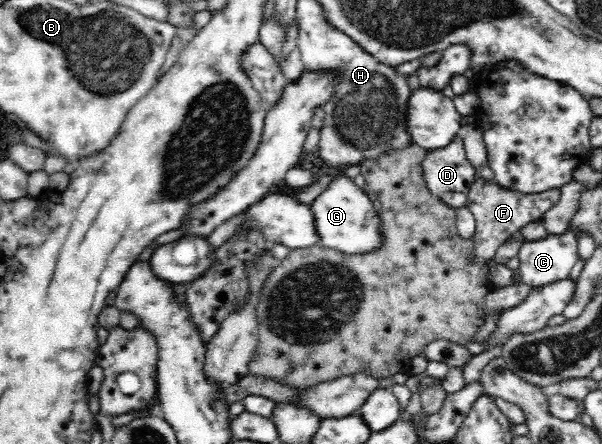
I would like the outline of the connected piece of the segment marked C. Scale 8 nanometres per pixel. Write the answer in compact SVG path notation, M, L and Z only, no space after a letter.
M567 232L563 235L549 235L541 241L525 242L518 257L520 258L518 273L521 275L521 284L528 285L530 288L542 288L569 279L572 268L580 259L577 237L572 232Z

